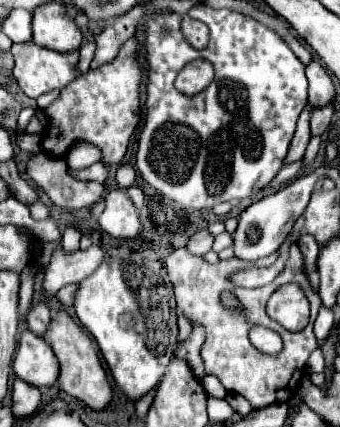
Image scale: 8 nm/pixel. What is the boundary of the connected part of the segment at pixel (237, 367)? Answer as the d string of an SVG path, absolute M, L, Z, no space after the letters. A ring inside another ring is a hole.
M298 243L290 245L290 259L288 259L284 271L272 283L268 283L264 287L256 287L256 289L246 289L246 287L238 287L238 285L232 283L230 277L234 273L238 273L242 269L250 269L250 267L260 267L264 263L266 261L248 263L248 261L240 261L240 259L234 257L234 259L228 259L228 261L218 261L216 265L210 265L202 257L190 255L184 247L172 251L168 255L166 263L164 263L166 271L168 271L168 277L170 277L170 283L174 287L178 309L188 319L204 325L204 329L206 329L206 341L204 341L202 351L200 351L200 357L204 361L204 371L210 373L210 375L216 375L222 381L222 385L226 387L226 391L246 397L252 405L252 411L262 411L270 405L284 403L296 393L296 389L300 385L300 379L306 373L306 361L308 361L310 353L314 349L318 349L318 341L314 337L314 319L316 319L316 315L320 311L320 305L322 305L320 295L312 289L310 279L304 271L304 255L302 255ZM290 281L298 283L304 289L304 293L308 295L310 307L312 307L312 321L302 331L288 331L280 323L270 319L268 313L266 313L266 301L270 299L270 295L280 285L290 283ZM224 289L236 293L236 297L242 301L242 305L246 309L244 315L234 315L218 303L218 297ZM256 323L264 325L264 327L270 327L272 331L276 331L282 337L284 347L278 355L266 355L250 343L248 329L250 329L250 325L256 325Z

